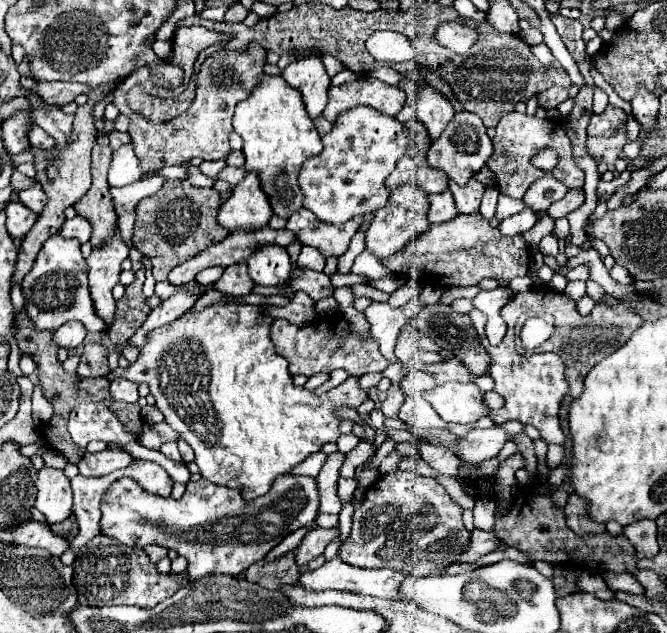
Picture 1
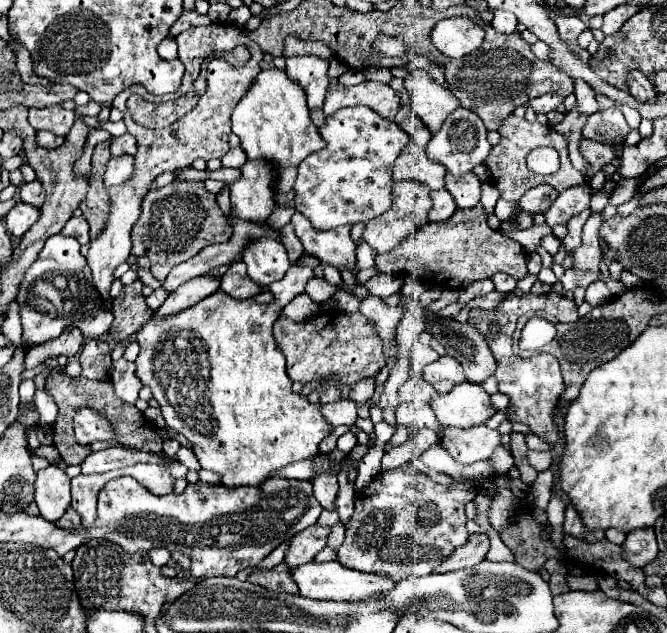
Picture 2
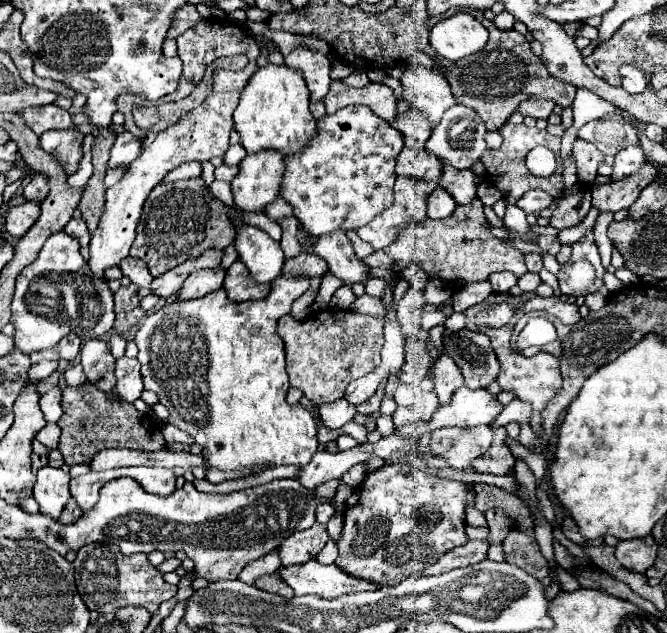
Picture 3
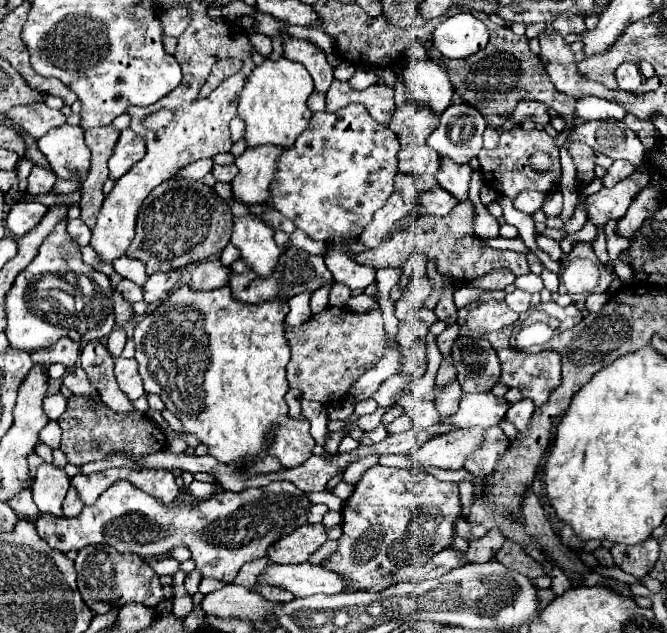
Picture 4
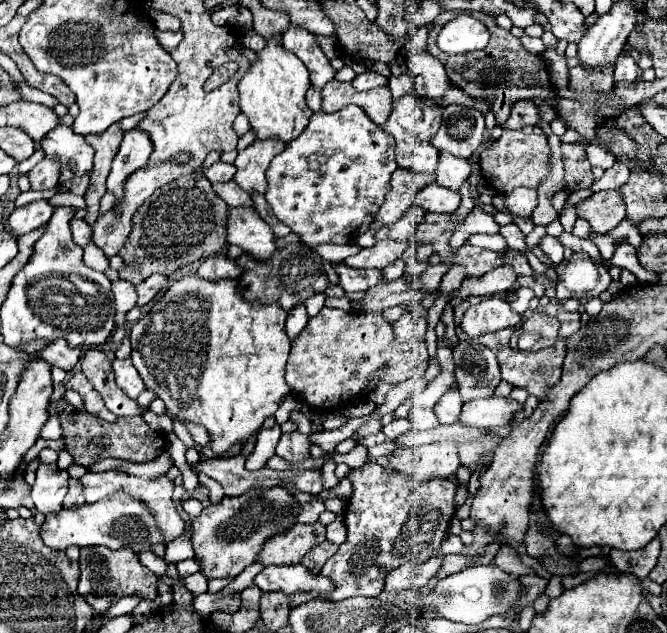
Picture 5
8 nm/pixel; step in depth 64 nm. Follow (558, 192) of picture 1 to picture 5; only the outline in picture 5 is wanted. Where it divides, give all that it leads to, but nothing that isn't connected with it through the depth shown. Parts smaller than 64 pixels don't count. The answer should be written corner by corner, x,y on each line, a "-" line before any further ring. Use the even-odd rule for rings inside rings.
516,188
514,192
510,192
506,196
506,208
512,214
518,216
532,216
534,208
538,206
538,192
530,190
530,188

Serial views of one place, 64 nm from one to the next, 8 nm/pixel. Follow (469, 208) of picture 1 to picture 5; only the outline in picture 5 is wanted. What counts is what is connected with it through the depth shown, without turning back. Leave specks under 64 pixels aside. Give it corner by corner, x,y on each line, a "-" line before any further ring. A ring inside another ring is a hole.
442,152
440,160
438,160
438,168
436,168
436,182
444,188
460,192
462,184
468,180
470,172
472,172
470,160
460,160
456,156

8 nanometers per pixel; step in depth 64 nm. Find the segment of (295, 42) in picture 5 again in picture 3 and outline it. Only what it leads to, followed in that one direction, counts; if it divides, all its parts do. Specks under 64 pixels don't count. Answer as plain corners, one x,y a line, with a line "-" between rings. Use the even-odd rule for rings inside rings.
296,48
292,54
286,58
286,66
292,70
300,70
306,86
310,90
310,100
318,102
326,96
328,86
330,86
330,60
318,52
306,50
306,48

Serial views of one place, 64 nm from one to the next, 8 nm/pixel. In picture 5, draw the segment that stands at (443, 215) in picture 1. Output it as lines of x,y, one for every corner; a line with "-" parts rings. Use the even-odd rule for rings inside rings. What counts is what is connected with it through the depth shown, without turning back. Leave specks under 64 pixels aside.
432,182
416,194
416,204
422,206
426,212
438,212
438,214
450,212
452,214
460,206
460,194

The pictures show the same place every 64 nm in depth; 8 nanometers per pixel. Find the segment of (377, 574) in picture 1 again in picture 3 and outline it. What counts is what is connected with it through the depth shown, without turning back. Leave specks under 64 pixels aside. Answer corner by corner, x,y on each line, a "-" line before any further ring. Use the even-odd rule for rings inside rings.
318,560
296,566
282,566
278,568
278,572
280,578
294,588
296,596
314,594
332,600
338,596
380,588
380,584
368,584
366,580
346,576
346,572
336,568
336,564
320,564

